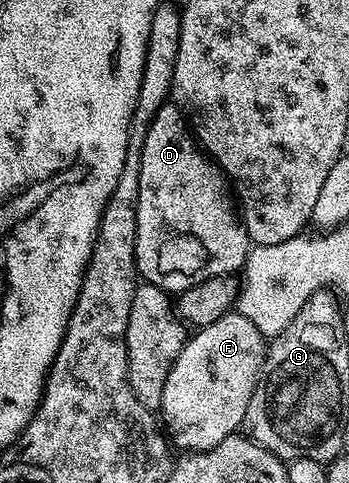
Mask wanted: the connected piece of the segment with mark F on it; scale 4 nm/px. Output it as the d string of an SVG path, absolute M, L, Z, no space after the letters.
M236 311L224 313L215 323L196 330L186 340L167 375L167 383L163 383L163 399L159 410L164 432L176 448L178 445L185 453L205 453L242 428L247 415L247 403L251 403L257 377L261 374L261 364L265 361L266 348L267 338L261 334L259 327Z

